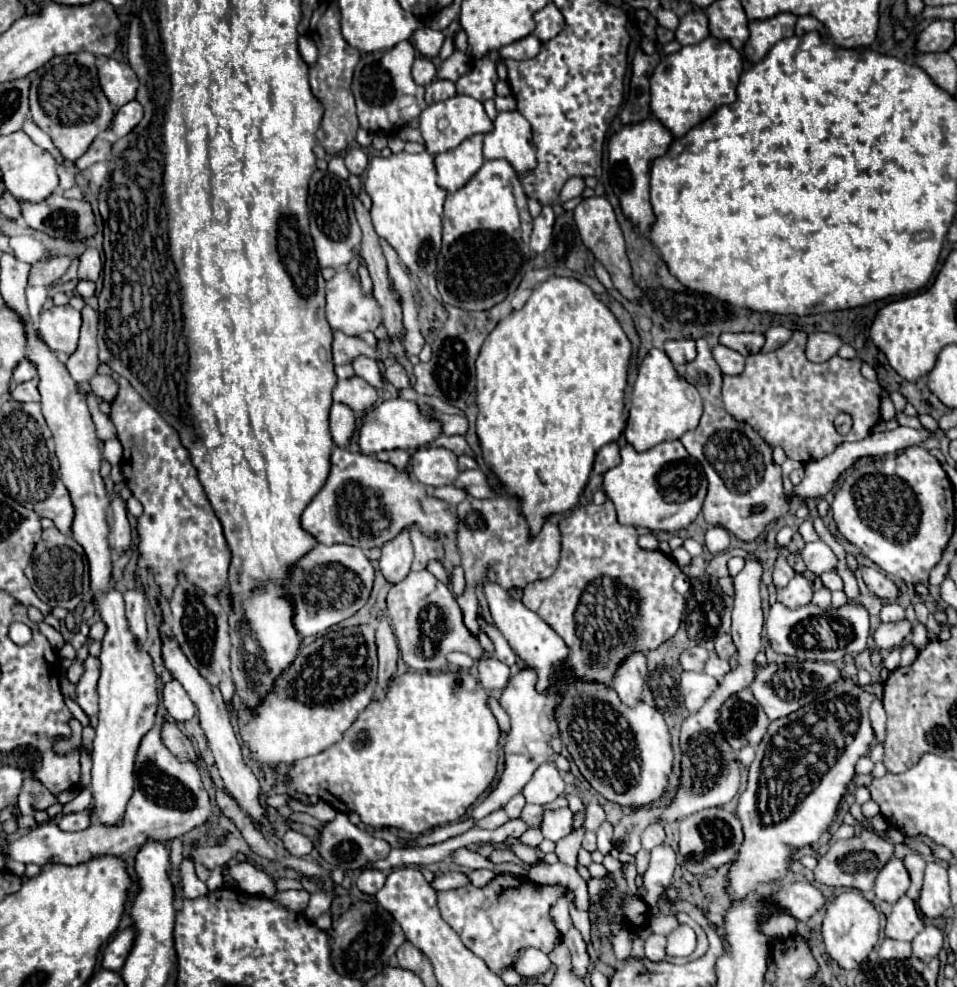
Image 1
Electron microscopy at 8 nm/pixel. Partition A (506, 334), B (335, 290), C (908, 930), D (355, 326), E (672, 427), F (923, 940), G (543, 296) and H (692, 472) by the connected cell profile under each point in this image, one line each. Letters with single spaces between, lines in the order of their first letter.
A G
B D
C
E
F
H

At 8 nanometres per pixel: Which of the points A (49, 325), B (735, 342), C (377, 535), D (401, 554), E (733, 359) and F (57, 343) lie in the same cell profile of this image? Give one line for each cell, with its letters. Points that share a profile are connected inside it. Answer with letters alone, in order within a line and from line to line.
A F
B
C
D
E

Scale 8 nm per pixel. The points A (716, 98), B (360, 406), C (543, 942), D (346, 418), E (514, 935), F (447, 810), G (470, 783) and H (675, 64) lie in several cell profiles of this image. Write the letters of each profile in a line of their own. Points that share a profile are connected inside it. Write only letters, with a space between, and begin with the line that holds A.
A H
B
C E
D
F G

